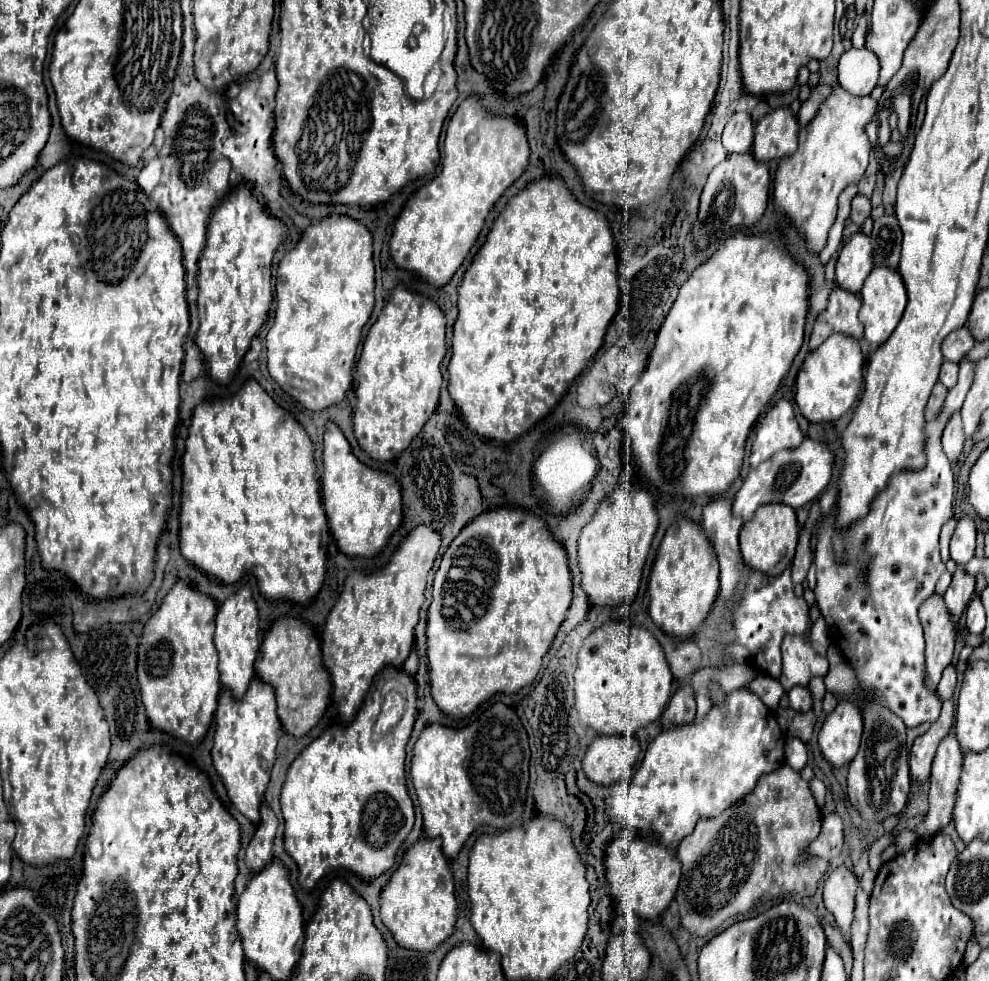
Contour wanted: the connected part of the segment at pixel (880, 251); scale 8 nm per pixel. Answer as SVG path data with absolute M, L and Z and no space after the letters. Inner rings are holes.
M888 214L880 216L878 220L874 220L874 230L870 238L874 246L874 264L898 268L900 244L902 244L902 232L898 220Z

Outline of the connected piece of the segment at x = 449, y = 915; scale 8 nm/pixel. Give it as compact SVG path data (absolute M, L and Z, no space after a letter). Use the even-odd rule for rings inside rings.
M418 838L402 856L398 868L380 894L380 918L404 948L432 952L454 930L456 898L454 874L440 848L440 838Z

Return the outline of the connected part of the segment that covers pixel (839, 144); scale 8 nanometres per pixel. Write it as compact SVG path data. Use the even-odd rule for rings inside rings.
M834 82L832 94L820 104L818 114L808 126L800 128L796 152L778 162L774 176L776 210L794 220L806 240L806 248L814 254L820 254L826 246L828 232L836 222L840 194L864 176L872 148L866 136L866 124L872 120L876 106L878 102L870 96L850 96Z

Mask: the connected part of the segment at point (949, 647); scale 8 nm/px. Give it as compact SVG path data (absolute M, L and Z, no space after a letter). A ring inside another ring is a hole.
M932 594L930 598L926 598L918 608L918 616L924 626L924 638L926 638L928 684L936 688L942 670L952 662L958 632L944 604L944 596L940 594Z

